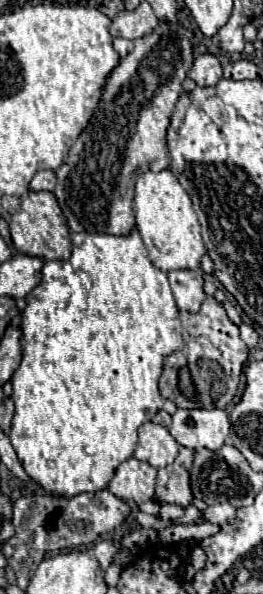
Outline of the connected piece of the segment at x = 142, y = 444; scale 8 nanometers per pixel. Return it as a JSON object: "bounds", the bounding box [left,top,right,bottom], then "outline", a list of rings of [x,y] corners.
{"bounds":[134,422,178,468],"outline":[[[146,422],[138,428],[138,446],[134,458],[148,462],[154,468],[162,468],[172,464],[178,456],[178,442],[170,436],[170,432],[160,426]]]}

